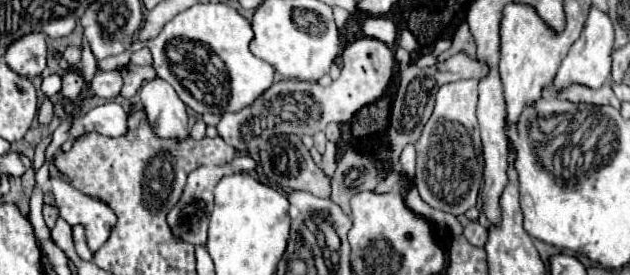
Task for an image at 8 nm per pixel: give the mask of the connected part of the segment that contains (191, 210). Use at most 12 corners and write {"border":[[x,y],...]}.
{"border":[[239,155],[225,167],[189,173],[167,223],[179,241],[207,243],[213,189],[223,175],[253,171]]}

